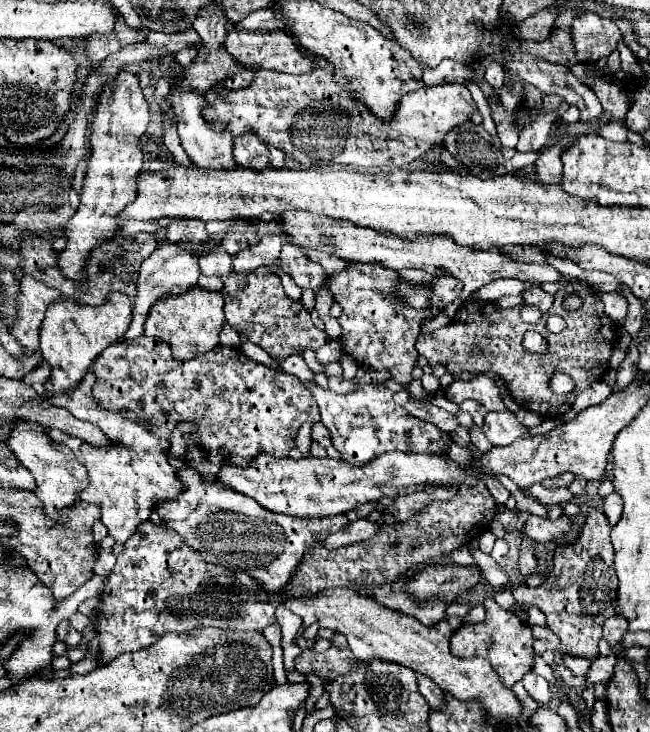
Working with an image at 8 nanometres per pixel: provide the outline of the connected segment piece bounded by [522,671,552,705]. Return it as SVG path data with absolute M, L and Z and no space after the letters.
M528 671L528 675L524 675L522 683L524 683L526 691L528 691L540 705L544 705L544 703L550 701L550 695L552 695L552 693L550 693L550 685L548 685L548 681L546 681L544 677L536 675L534 671Z

